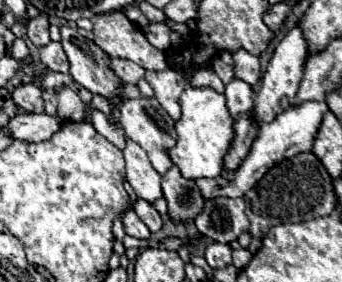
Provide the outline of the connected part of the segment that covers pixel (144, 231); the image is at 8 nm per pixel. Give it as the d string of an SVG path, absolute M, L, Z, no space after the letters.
M128 210L124 214L124 230L128 236L140 238L140 240L148 240L150 238L150 230L146 228L146 224L136 216L134 210Z

